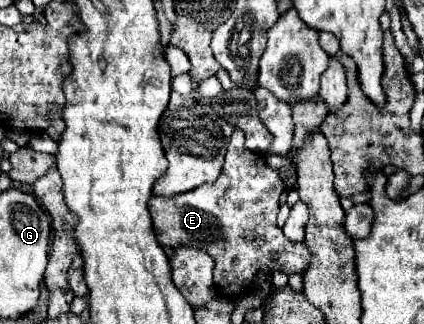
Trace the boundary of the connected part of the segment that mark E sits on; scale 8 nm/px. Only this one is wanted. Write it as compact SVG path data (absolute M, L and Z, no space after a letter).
M237 129L231 137L217 181L199 185L189 193L179 193L179 197L153 195L149 199L149 213L153 215L157 241L167 247L193 245L207 249L215 259L215 287L229 299L239 299L241 291L249 289L261 269L271 273L285 271L289 275L303 273L311 259L307 247L289 241L275 225L279 195L283 193L281 185L279 171L267 167L259 153L245 149L243 133Z

